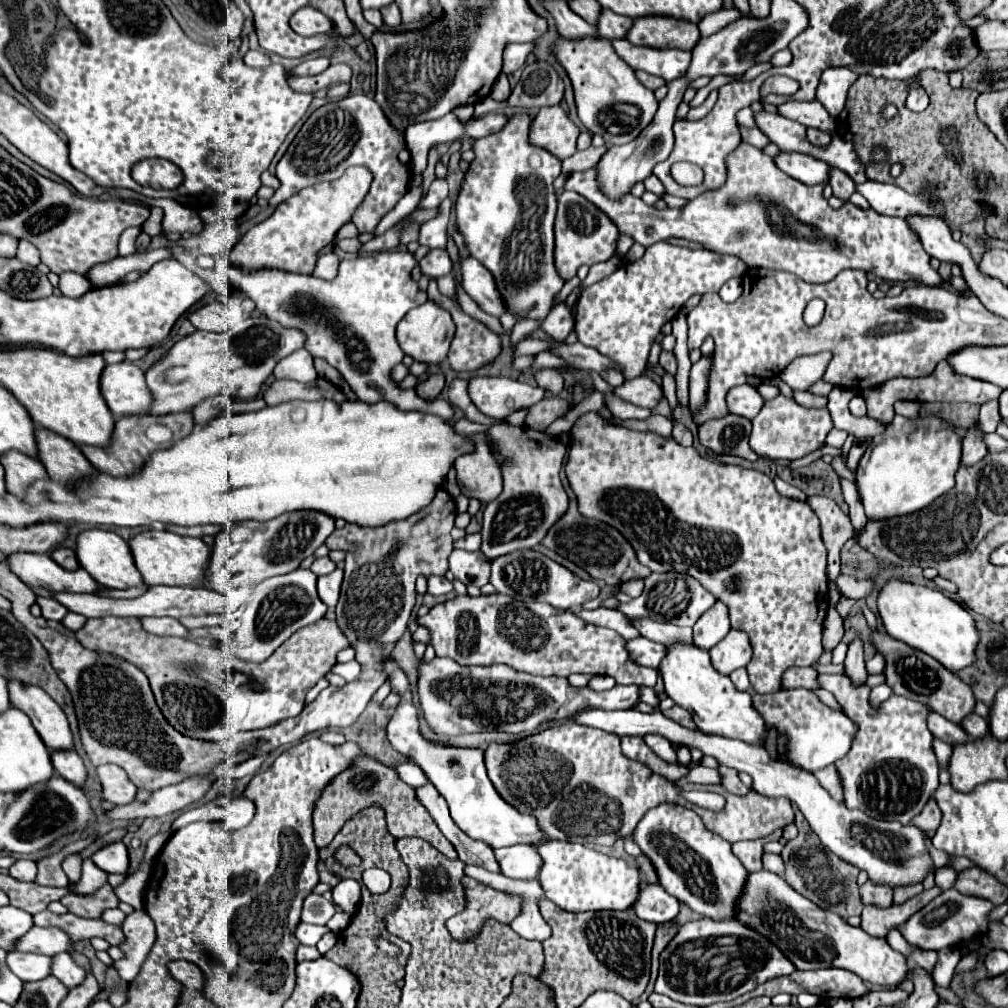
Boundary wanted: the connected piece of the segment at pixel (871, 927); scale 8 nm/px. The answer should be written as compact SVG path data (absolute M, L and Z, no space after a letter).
M933 887L933 889L925 889L923 893L919 893L917 897L907 899L905 903L897 905L889 905L889 907L879 907L879 905L867 905L863 909L863 921L861 921L861 929L871 933L873 937L885 937L889 929L897 927L899 923L907 921L907 917L911 917L911 913L919 911L923 905L927 905L931 899L935 899L935 895L941 893L941 887Z

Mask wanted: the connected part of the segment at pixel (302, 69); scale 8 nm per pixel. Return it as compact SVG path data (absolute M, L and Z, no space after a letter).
M317 57L317 59L305 59L303 63L299 63L297 67L293 67L289 71L289 75L317 75L321 71L325 71L329 67L329 59L327 57Z

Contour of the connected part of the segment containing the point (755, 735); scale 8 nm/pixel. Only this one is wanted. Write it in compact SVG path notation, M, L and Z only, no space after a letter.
M693 645L669 647L669 653L663 659L659 673L661 677L685 677L685 679L675 679L675 683L667 689L667 695L671 695L677 705L681 705L693 715L697 729L703 729L703 733L719 733L723 737L739 739L759 747L765 743L767 725L761 713L753 707L751 693L739 691L727 675L721 675L711 665L709 653L705 649L699 649Z

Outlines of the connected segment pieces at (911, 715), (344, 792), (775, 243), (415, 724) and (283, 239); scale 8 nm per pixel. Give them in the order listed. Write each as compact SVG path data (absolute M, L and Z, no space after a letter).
M829 673L817 675L817 683L831 691L847 717L859 725L851 753L835 763L843 779L845 805L849 809L863 809L871 817L885 821L899 821L901 825L911 823L939 785L939 763L933 751L933 733L927 727L931 709L925 703L891 695L877 711L873 711L869 699L871 687L855 685L847 675Z
M361 757L359 761L355 761L355 765L351 765L351 769L343 771L343 775L339 775L333 781L333 785L327 785L327 789L323 791L321 799L315 805L315 813L313 813L317 847L329 845L333 841L333 833L339 833L339 829L345 825L345 821L350 819L351 815L355 815L361 809L371 807L371 805L385 809L387 829L393 837L397 837L397 839L419 837L446 856L458 855L453 845L435 825L433 817L417 800L415 789L411 789L407 783L403 783L395 769L379 763L373 757Z
M743 143L731 157L727 159L727 183L721 189L707 191L695 199L691 199L683 209L655 209L647 207L641 199L627 195L621 201L611 201L603 197L597 189L595 169L573 173L567 183L567 191L575 191L589 199L595 207L599 207L619 229L619 235L629 235L635 243L649 247L657 241L665 241L667 237L683 237L689 241L697 241L707 249L729 253L741 257L749 267L765 267L775 271L789 271L799 275L803 281L809 283L827 283L837 273L845 269L861 269L865 273L873 273L885 281L917 281L931 287L941 287L945 281L941 275L929 265L929 255L925 253L919 237L907 229L905 219L889 217L875 213L873 209L859 209L853 203L845 203L841 209L831 209L829 203L823 199L823 185L807 187L793 177L787 177L771 157L761 153L757 147Z
M393 715L387 727L387 737L391 745L413 763L417 763L429 777L429 781L437 787L437 791L447 799L449 811L453 821L465 831L471 839L483 841L489 847L507 847L515 843L541 843L547 841L547 835L539 827L537 819L529 813L517 811L509 805L493 787L485 773L483 753L479 749L459 749L459 747L445 747L429 743L419 733L419 721L411 717Z
M351 167L333 183L317 183L301 189L287 201L283 201L275 213L263 223L251 227L231 249L231 263L247 273L261 269L279 269L289 273L311 273L317 261L317 253L325 249L337 235L337 231L351 221L357 207L363 203L373 175L367 167Z

